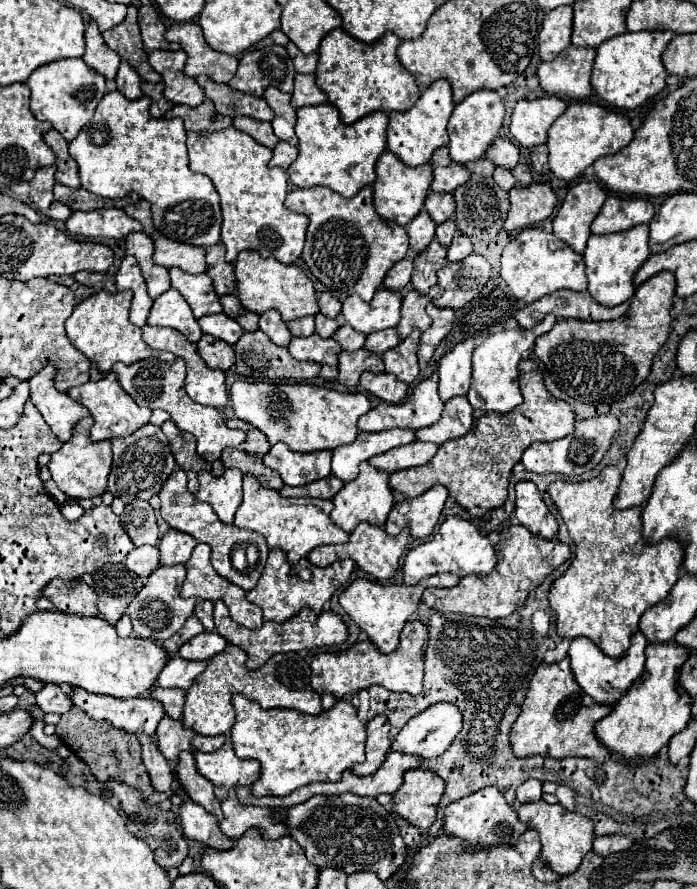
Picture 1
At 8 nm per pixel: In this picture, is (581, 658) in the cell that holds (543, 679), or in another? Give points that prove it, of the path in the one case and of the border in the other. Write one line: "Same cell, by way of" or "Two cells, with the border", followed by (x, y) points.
Two cells, with the border (568, 657), (578, 686), (588, 696), (591, 696), (596, 704), (612, 707)

